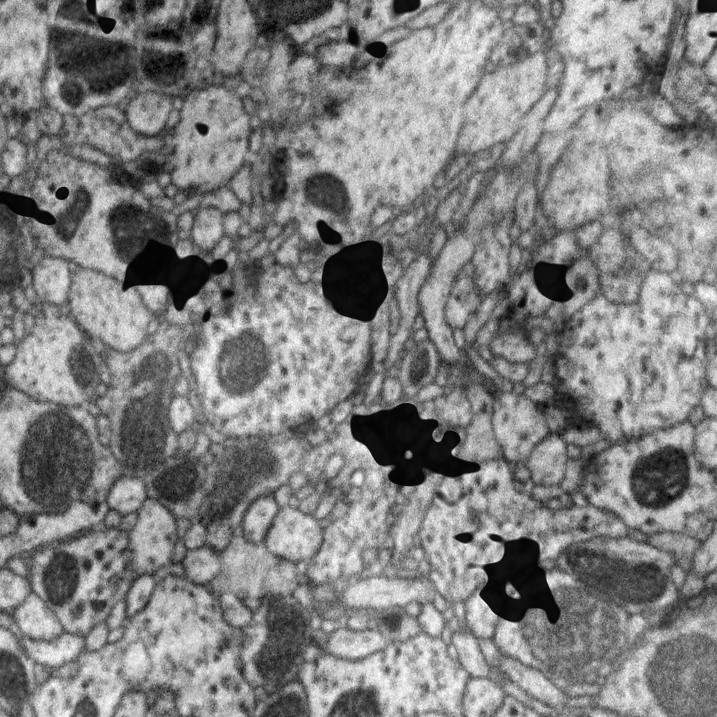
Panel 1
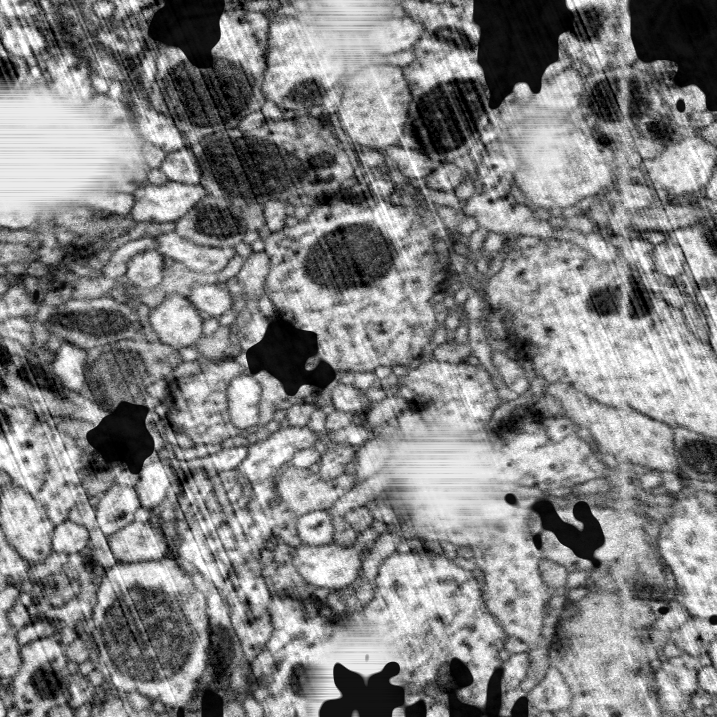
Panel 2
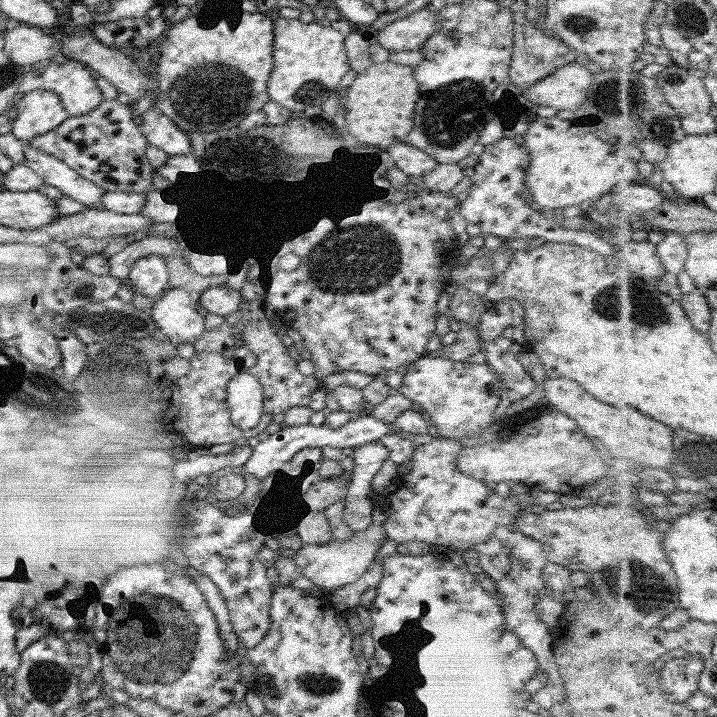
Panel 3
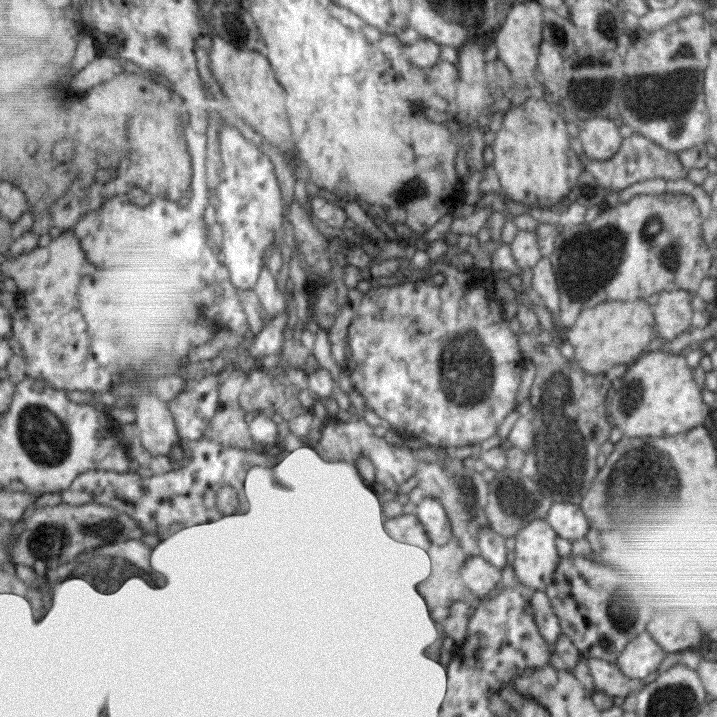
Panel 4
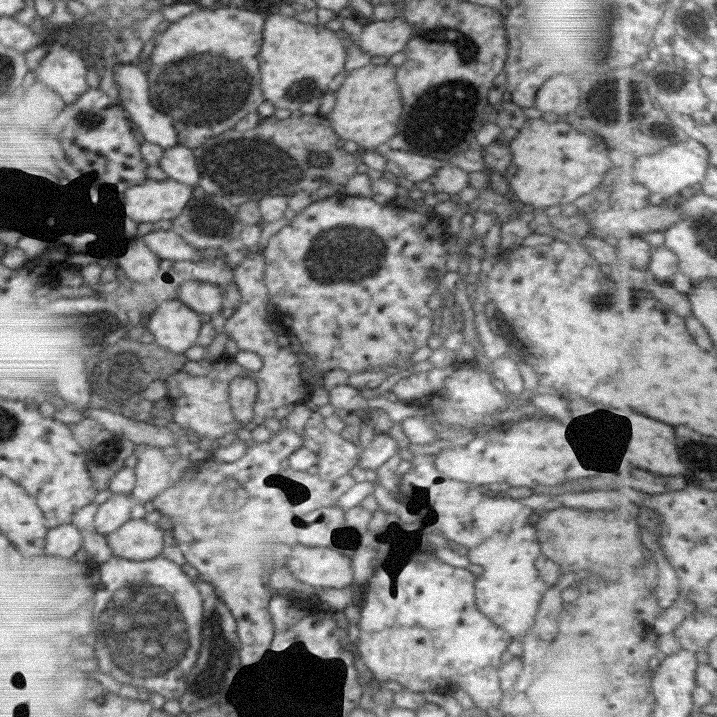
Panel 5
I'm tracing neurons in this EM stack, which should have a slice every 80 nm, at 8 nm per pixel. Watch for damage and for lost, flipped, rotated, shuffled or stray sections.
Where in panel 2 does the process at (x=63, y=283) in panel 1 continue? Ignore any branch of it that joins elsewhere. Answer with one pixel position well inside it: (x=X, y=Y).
(x=390, y=37)

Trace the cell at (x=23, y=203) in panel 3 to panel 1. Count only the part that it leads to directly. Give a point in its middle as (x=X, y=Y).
(x=129, y=715)

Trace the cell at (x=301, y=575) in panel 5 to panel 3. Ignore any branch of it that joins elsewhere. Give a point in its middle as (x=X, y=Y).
(x=338, y=564)

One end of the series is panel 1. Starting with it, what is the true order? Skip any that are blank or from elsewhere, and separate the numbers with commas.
1, 4, 5, 2, 3

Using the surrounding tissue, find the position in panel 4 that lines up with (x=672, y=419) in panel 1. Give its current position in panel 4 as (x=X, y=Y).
(x=39, y=380)

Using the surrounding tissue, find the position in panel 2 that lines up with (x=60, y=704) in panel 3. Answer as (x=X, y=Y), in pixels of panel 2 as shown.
(x=60, y=704)

